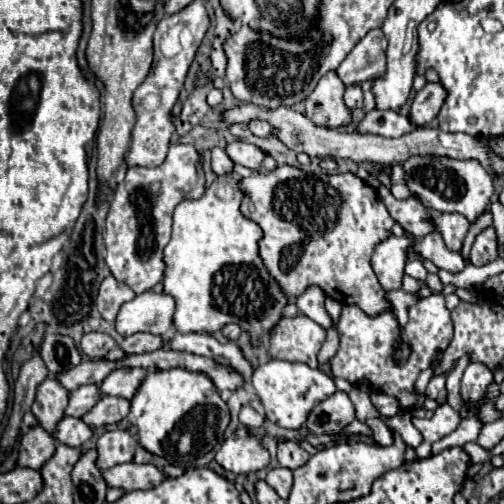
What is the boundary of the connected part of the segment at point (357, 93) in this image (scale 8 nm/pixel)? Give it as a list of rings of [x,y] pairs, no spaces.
[[[348,86],[344,92],[344,104],[348,108],[362,108],[362,88],[360,86]]]

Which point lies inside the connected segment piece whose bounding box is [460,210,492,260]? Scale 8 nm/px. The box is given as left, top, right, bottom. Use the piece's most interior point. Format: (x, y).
(484, 220)

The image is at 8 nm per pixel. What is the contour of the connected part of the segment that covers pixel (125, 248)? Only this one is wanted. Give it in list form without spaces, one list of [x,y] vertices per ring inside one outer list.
[[[172,144],[166,160],[156,168],[128,168],[124,182],[116,186],[106,216],[106,262],[112,276],[128,284],[136,294],[152,290],[164,280],[164,248],[170,238],[172,212],[180,200],[200,198],[205,192],[205,174],[200,154],[192,144]]]

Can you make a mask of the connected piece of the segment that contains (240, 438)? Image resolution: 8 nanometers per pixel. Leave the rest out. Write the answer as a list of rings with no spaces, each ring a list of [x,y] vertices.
[[[238,426],[238,432],[226,438],[222,448],[216,452],[216,462],[228,472],[248,474],[268,466],[268,452],[246,430],[246,426]]]

